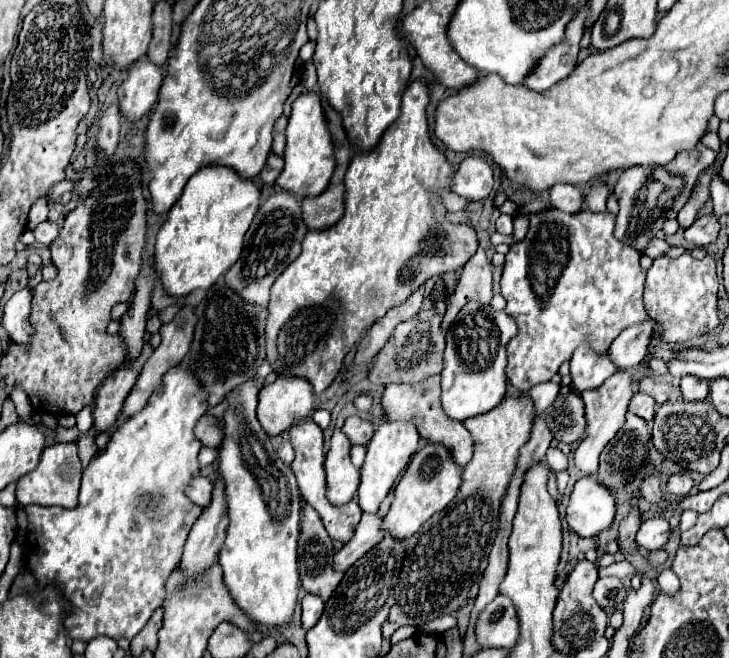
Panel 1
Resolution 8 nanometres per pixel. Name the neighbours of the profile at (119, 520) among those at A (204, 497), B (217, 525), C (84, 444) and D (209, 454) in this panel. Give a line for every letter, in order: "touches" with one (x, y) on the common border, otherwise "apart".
A: touches (188, 496)
B: touches (187, 536)
C: touches (91, 458)
D: touches (197, 457)

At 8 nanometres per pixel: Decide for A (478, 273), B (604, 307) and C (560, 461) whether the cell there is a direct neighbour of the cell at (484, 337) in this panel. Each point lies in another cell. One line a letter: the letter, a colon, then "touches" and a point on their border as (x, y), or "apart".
A: touches (462, 308)
B: touches (508, 341)
C: apart

